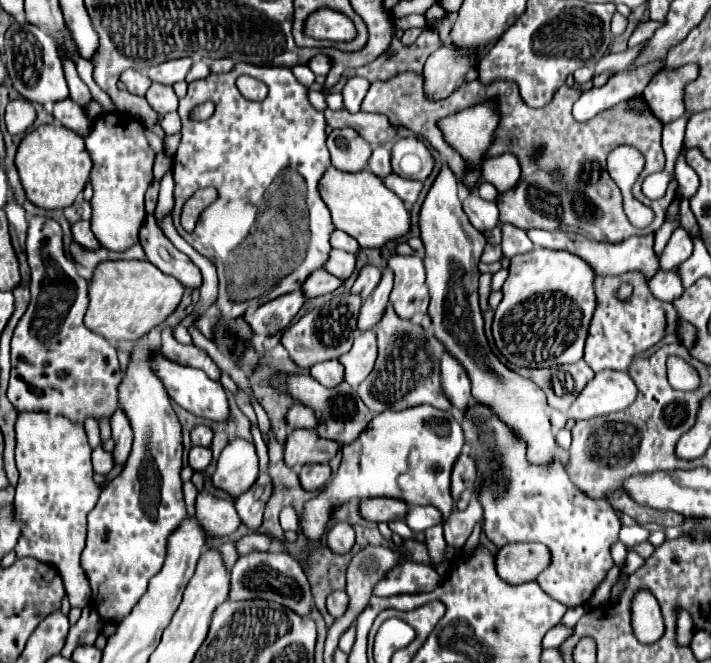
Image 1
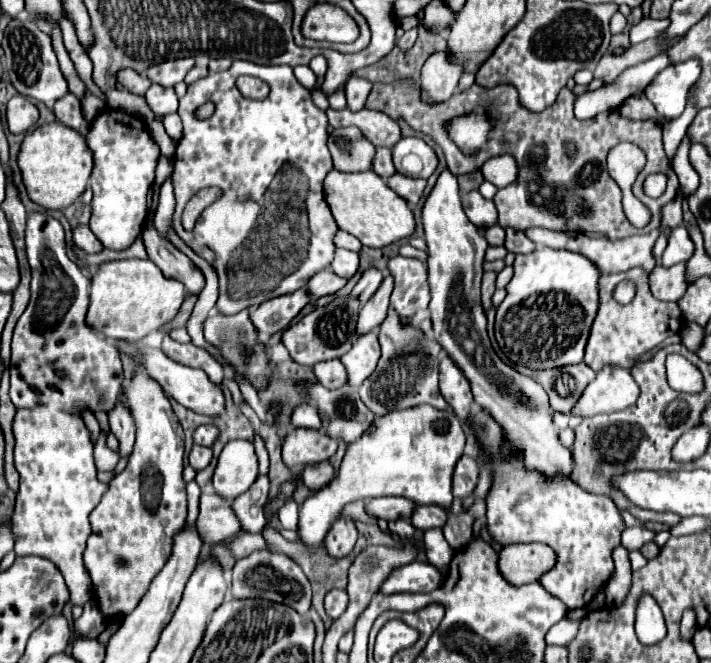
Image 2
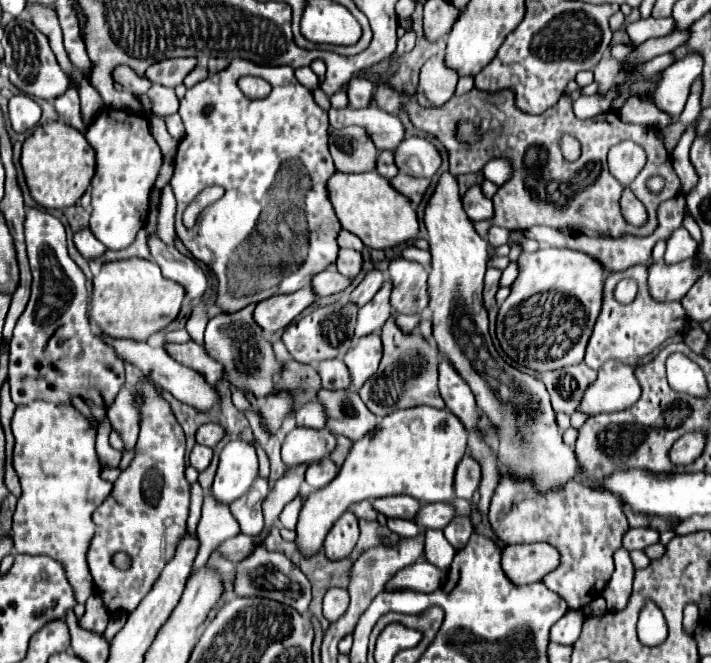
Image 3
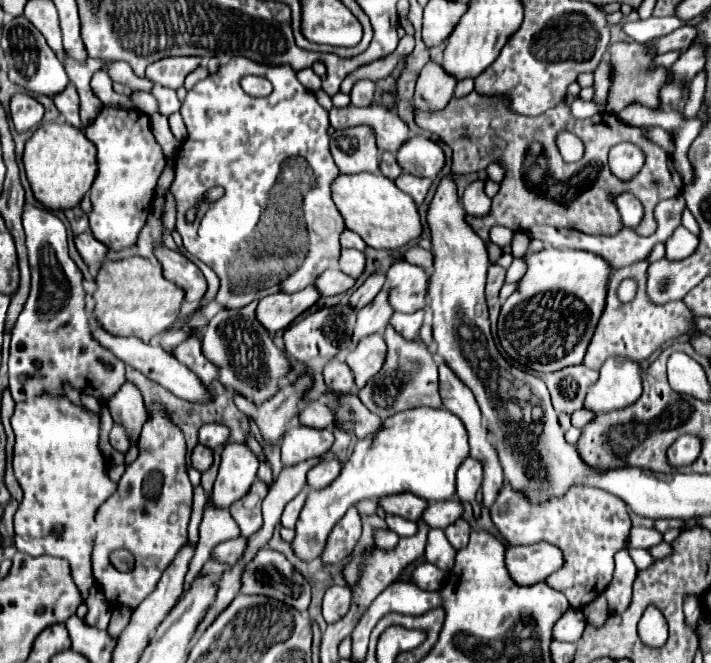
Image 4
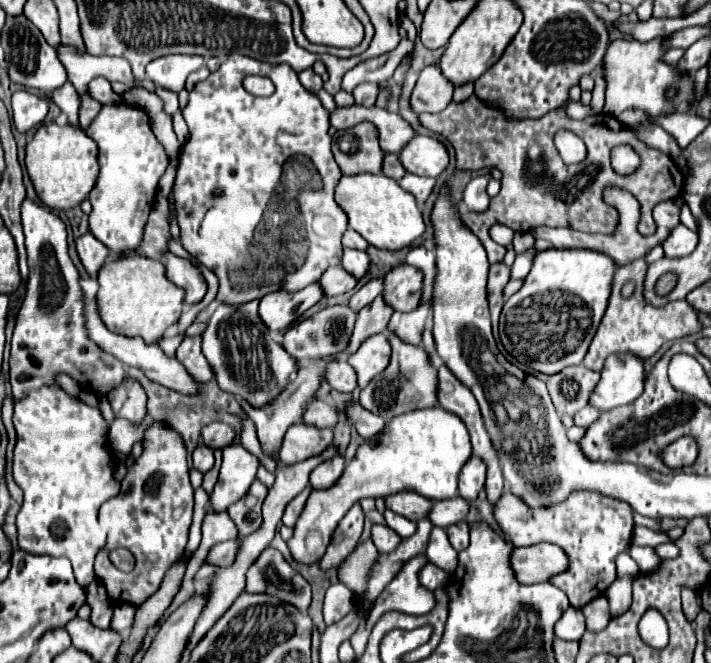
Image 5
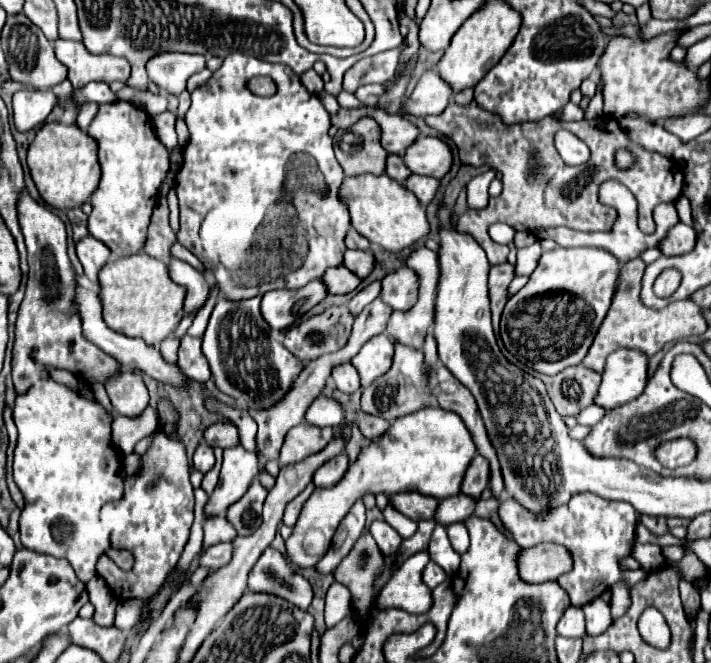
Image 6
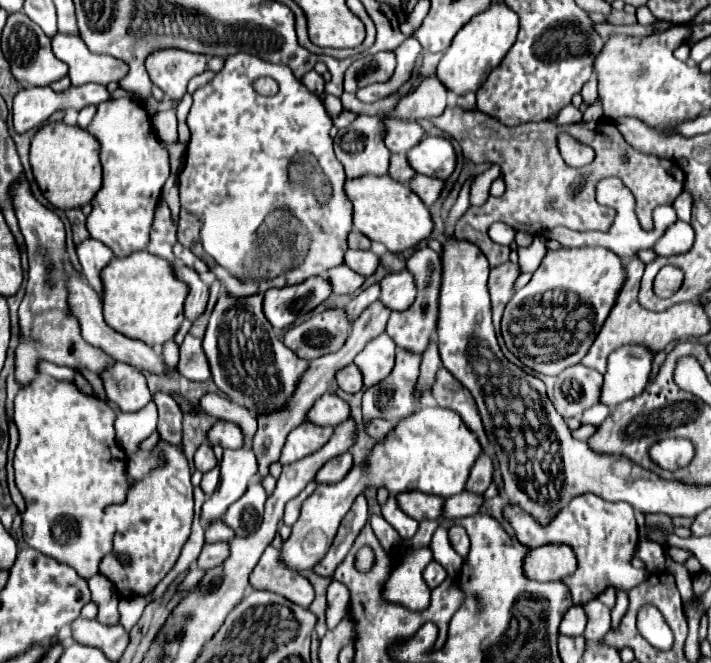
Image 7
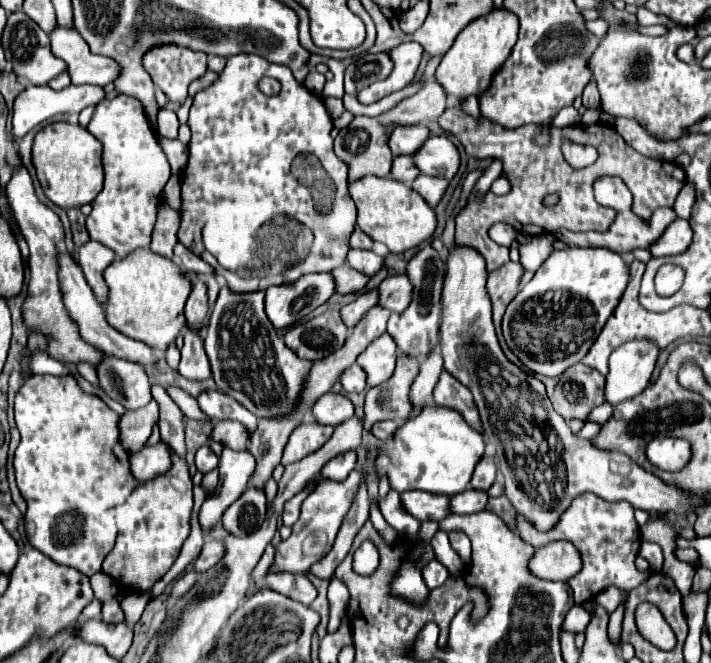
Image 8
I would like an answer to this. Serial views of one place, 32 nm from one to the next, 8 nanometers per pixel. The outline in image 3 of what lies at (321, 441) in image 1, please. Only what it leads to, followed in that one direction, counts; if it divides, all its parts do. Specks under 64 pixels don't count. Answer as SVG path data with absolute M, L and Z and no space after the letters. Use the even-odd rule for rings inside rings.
M292 428L282 444L282 462L288 468L294 468L298 464L306 462L320 462L324 456L328 456L334 450L336 438L332 432L314 430L314 428Z

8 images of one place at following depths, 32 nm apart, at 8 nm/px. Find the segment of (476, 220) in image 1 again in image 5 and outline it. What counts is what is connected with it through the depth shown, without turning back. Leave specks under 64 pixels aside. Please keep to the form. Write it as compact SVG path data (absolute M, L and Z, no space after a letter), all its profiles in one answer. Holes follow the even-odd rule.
M484 174L484 176L476 176L470 180L470 184L464 190L464 206L466 210L472 212L484 212L490 204L490 196L486 194L486 186L492 180L492 174Z

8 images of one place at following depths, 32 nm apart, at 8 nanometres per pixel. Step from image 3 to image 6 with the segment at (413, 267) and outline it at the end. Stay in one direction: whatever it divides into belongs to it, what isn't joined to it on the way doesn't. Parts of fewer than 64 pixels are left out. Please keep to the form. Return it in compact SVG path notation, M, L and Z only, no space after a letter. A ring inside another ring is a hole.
M404 266L382 280L380 298L392 310L408 310L416 304L416 274Z

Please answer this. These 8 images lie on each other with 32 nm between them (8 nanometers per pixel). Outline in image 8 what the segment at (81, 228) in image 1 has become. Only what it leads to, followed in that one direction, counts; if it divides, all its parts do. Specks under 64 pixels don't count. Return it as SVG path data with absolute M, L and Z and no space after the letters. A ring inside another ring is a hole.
M88 242L88 244L84 244L84 248L80 248L80 256L78 256L80 268L82 268L86 282L90 284L96 300L102 304L102 308L106 306L106 300L108 300L108 286L106 286L102 274L112 264L112 260L114 260L114 252L98 242Z

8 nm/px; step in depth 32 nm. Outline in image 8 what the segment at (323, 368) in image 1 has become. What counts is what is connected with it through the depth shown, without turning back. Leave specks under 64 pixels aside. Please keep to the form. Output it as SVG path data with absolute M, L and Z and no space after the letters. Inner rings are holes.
M352 364L352 368L348 368L340 376L340 382L346 392L364 392L368 388L366 386L366 372L358 364Z

